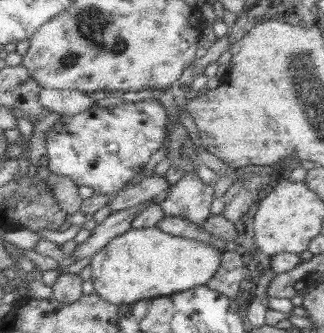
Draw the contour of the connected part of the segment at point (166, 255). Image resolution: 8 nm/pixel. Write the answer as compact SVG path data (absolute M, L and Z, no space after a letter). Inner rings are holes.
M158 227L136 228L112 240L91 259L94 291L112 304L126 305L156 299L211 283L219 271L222 252L204 242L172 236Z

